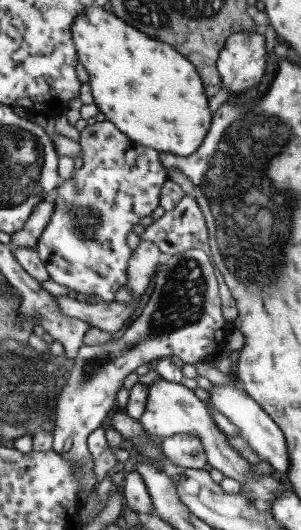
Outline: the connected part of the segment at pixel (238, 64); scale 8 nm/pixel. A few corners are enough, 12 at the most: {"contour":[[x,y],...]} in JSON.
{"contour":[[242,30],[217,61],[231,97],[266,75],[266,37]]}

